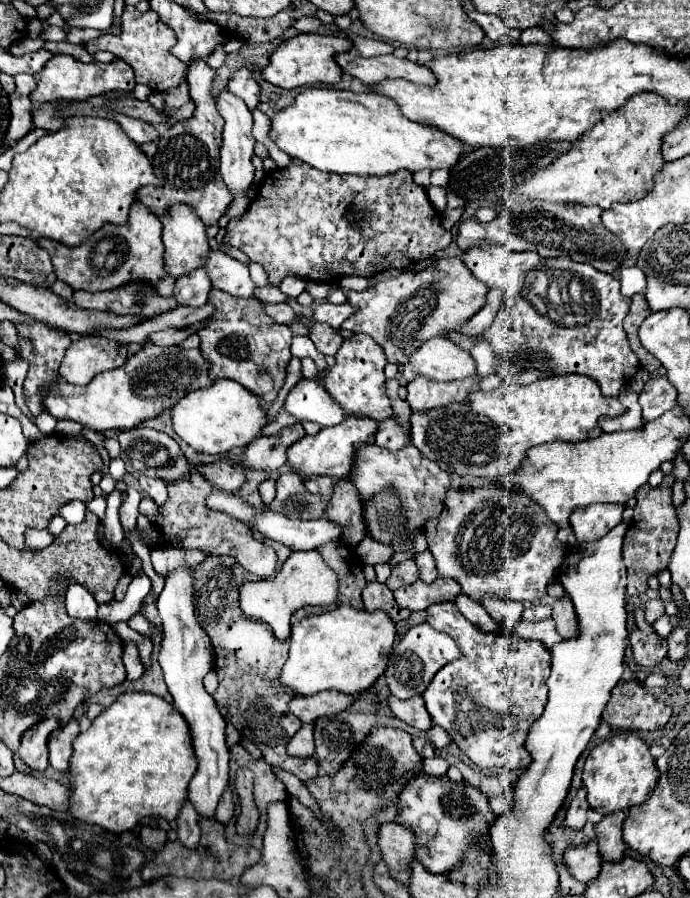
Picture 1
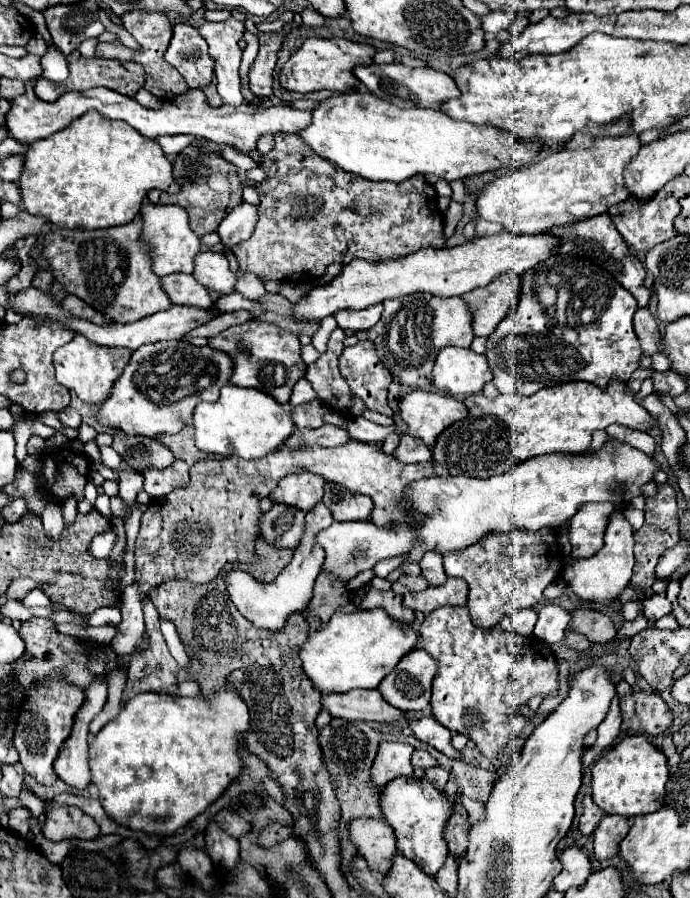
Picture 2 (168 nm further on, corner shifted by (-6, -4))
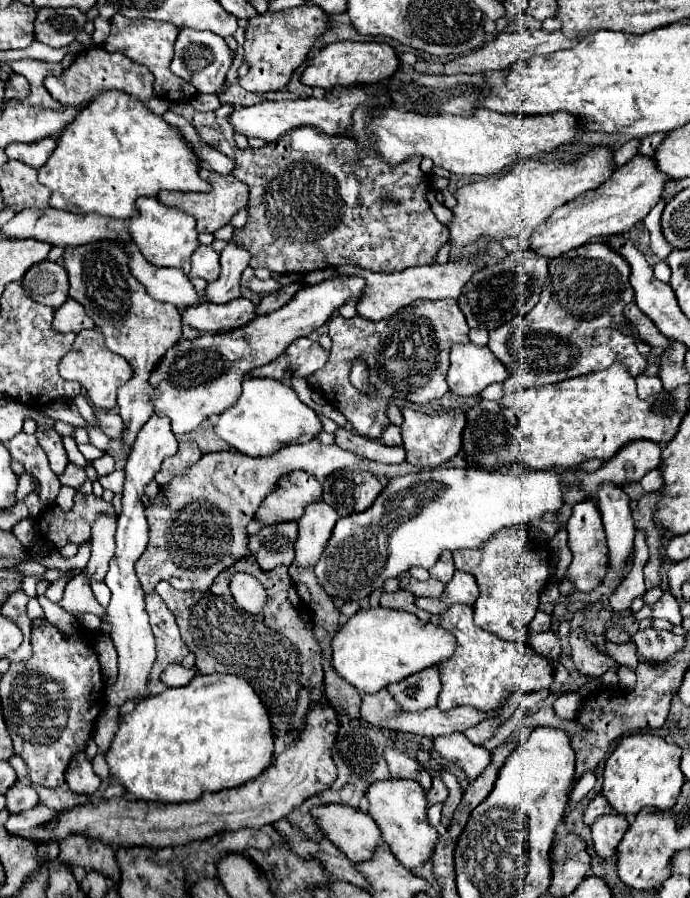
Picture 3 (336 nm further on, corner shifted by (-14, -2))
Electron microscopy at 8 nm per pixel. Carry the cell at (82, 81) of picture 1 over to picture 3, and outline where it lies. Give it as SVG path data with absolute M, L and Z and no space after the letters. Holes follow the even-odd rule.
M90 47L82 53L78 53L72 61L72 65L60 75L60 77L46 77L44 79L46 91L62 105L82 105L94 99L104 89L120 89L128 95L134 95L140 101L148 101L152 93L152 75L144 65L134 63L122 53L108 53L104 47Z

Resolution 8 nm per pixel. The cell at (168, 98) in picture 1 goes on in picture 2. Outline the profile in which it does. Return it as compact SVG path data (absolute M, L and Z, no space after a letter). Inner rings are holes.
M186 23L174 25L174 37L164 57L178 69L190 89L204 87L214 75L214 59L208 53L206 39Z

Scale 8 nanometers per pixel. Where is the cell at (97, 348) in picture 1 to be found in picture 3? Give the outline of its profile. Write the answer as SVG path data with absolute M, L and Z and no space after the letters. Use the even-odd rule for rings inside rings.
M94 329L80 331L70 355L66 355L60 363L60 375L68 381L78 381L88 395L88 401L96 409L116 409L116 391L122 383L126 383L132 377L132 369L118 353L112 353L102 339L102 333Z

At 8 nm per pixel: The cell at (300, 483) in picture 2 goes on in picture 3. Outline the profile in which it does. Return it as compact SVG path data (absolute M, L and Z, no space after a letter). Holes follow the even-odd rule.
M292 471L278 479L276 489L266 495L260 509L256 511L256 519L262 525L276 525L284 521L298 521L308 503L320 501L322 485L316 477L306 471Z

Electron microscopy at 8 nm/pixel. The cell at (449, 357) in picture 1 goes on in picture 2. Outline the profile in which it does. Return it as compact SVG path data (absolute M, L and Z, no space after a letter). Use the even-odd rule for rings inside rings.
M462 347L440 349L432 371L432 387L436 391L462 397L482 391L488 381L492 381L492 371L484 355Z

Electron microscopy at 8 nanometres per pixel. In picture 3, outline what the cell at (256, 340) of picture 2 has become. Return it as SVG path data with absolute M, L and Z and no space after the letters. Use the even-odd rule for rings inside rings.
M300 337L292 341L286 351L274 359L272 363L250 371L252 377L270 377L290 385L294 377L308 377L310 373L324 367L328 361L328 351L322 349L318 341L310 341L308 337Z

